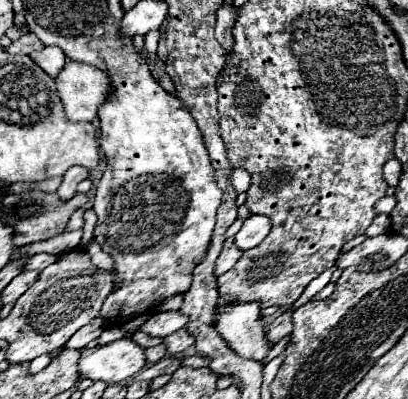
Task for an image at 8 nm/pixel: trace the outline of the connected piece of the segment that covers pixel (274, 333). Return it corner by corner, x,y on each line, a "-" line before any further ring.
287,310
281,316
277,316
273,320
273,324
269,326
269,330
267,330
267,338
271,338
273,342
279,342
283,336
287,336
293,330
291,316
293,316
293,310

